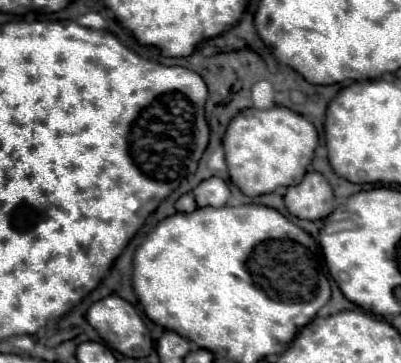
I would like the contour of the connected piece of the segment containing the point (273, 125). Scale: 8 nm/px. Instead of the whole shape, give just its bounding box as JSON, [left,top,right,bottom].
[223,106,315,196]

